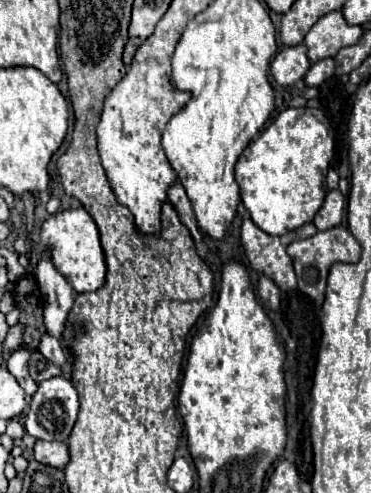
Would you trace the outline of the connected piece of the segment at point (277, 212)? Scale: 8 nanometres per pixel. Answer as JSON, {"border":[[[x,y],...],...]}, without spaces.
{"border":[[[287,108],[243,150],[235,164],[241,200],[253,222],[271,236],[281,236],[313,220],[327,188],[325,172],[334,157],[335,139],[319,108]]]}

